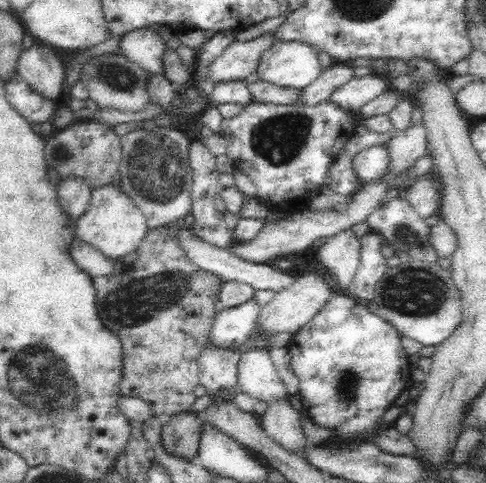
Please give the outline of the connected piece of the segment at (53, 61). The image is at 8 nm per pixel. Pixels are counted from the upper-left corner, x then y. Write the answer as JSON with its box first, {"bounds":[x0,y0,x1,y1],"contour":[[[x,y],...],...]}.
{"bounds":[17,43,67,100],"contour":[[[40,43],[34,44],[31,48],[20,52],[17,63],[18,77],[24,82],[27,82],[34,92],[41,94],[49,100],[57,99],[67,90],[65,74],[67,64],[57,56],[57,53],[58,50],[53,46]]]}

